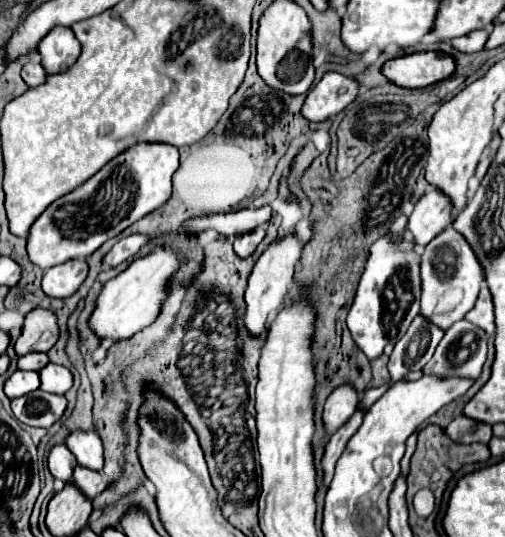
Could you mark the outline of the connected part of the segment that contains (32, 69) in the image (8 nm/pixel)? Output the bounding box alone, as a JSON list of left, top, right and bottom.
[21,61,47,87]

